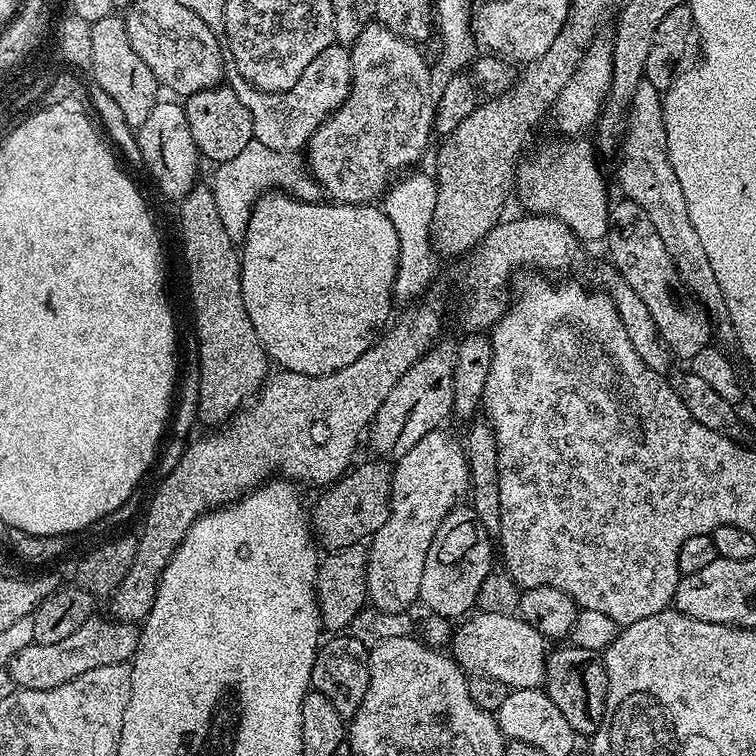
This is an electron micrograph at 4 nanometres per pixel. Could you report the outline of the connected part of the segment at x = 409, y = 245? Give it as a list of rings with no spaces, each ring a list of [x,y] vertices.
[[[420,172],[402,182],[397,181],[387,192],[382,207],[399,240],[399,269],[396,272],[396,281],[392,287],[395,299],[415,301],[432,284],[436,276],[436,260],[431,245],[431,228],[434,205],[437,202],[437,186],[435,177]]]

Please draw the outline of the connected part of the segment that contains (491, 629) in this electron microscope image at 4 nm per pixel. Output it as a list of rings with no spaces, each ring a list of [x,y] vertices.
[[[477,611],[450,636],[450,655],[465,673],[489,676],[509,688],[539,688],[548,674],[550,644],[546,637],[519,614],[490,614]]]

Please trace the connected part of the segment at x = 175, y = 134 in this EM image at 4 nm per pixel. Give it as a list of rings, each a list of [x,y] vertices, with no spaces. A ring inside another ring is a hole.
[[[161,99],[135,133],[139,159],[144,159],[153,182],[160,187],[162,195],[179,202],[198,183],[196,171],[202,165],[202,157],[196,148],[194,134],[190,134],[190,122],[186,122],[183,103],[172,100]]]

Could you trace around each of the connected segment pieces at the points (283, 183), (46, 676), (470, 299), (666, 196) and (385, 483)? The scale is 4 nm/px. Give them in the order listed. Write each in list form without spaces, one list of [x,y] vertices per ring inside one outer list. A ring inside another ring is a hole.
[[[255,138],[235,158],[215,165],[210,187],[214,194],[214,202],[218,202],[218,218],[222,218],[222,226],[233,238],[243,238],[248,229],[250,214],[256,201],[261,196],[279,190],[297,200],[319,201],[322,189],[308,171],[303,155],[295,152],[279,152],[270,150],[270,146],[262,146]]]
[[[100,614],[93,615],[92,619],[82,622],[82,626],[78,626],[78,630],[74,630],[74,634],[70,634],[70,638],[62,642],[33,642],[18,650],[18,654],[10,658],[7,666],[13,685],[17,689],[50,690],[78,678],[78,674],[86,674],[86,670],[111,664],[128,664],[136,652],[137,625],[126,624],[115,618],[107,619],[103,620]]]
[[[524,214],[522,218],[507,220],[491,228],[486,238],[469,253],[464,268],[456,272],[456,284],[460,287],[460,320],[464,323],[465,333],[491,330],[502,319],[510,307],[508,279],[516,270],[528,266],[560,272],[572,267],[580,258],[582,242],[560,219]]]
[[[642,82],[634,90],[634,98],[624,121],[624,135],[618,145],[619,156],[616,180],[624,191],[621,193],[627,199],[638,202],[642,210],[646,210],[650,222],[654,222],[654,230],[658,230],[658,238],[662,238],[670,258],[674,258],[678,278],[710,317],[719,339],[721,336],[722,339],[731,341],[734,333],[732,323],[728,321],[726,298],[722,298],[722,286],[718,286],[718,278],[714,278],[710,258],[706,258],[706,250],[694,231],[694,222],[690,222],[690,210],[686,210],[686,198],[682,195],[678,174],[674,174],[674,166],[670,166],[662,94],[648,83]]]
[[[357,463],[347,474],[339,480],[327,485],[324,492],[316,500],[316,505],[310,508],[310,527],[318,541],[319,547],[324,550],[339,550],[349,548],[355,544],[367,541],[382,527],[386,518],[392,512],[392,473],[387,463],[360,464]]]

